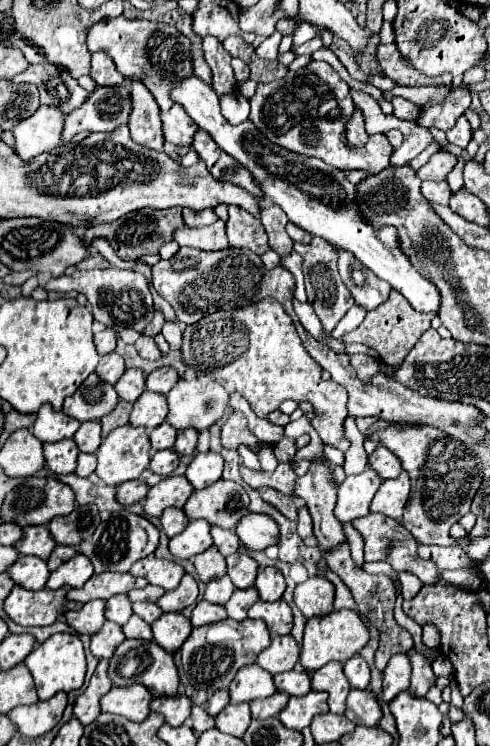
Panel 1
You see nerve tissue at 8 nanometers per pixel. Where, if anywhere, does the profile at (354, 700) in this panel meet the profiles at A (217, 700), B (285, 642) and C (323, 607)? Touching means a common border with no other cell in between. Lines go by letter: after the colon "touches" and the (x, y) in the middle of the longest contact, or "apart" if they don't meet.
A: apart
B: apart
C: apart

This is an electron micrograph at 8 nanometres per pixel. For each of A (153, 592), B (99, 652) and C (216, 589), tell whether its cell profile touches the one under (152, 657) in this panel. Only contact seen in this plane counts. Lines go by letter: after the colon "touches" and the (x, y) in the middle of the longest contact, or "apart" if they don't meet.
A: apart
B: touches (116, 648)
C: apart

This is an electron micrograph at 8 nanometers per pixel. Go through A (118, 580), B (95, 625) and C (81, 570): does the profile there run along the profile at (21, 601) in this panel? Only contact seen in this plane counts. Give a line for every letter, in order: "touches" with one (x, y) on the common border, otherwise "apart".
A: touches (72, 599)
B: touches (73, 610)
C: touches (57, 588)

